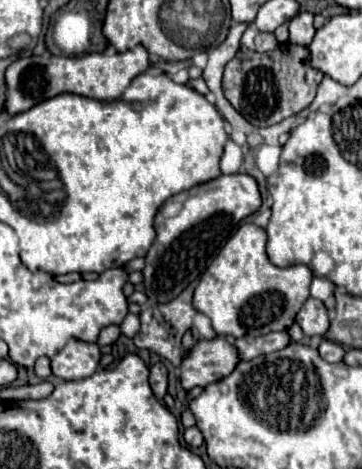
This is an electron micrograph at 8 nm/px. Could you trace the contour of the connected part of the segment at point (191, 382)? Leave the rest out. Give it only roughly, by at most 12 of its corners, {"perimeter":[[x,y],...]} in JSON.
{"perimeter":[[223,336],[183,358],[181,386],[227,378],[239,356]]}

